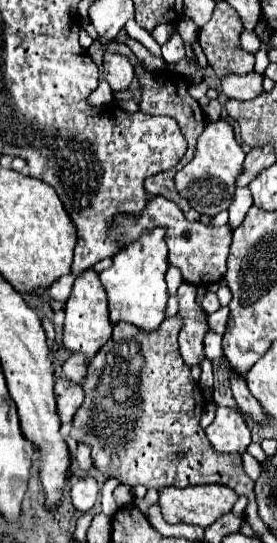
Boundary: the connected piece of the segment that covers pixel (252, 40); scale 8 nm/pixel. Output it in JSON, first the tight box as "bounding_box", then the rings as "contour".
{"bounding_box":[240,31,260,53],"contour":[[[242,31],[240,33],[240,47],[244,49],[244,51],[248,51],[248,53],[256,53],[258,49],[260,49],[260,39],[258,39],[258,35],[254,33],[254,31]]]}

